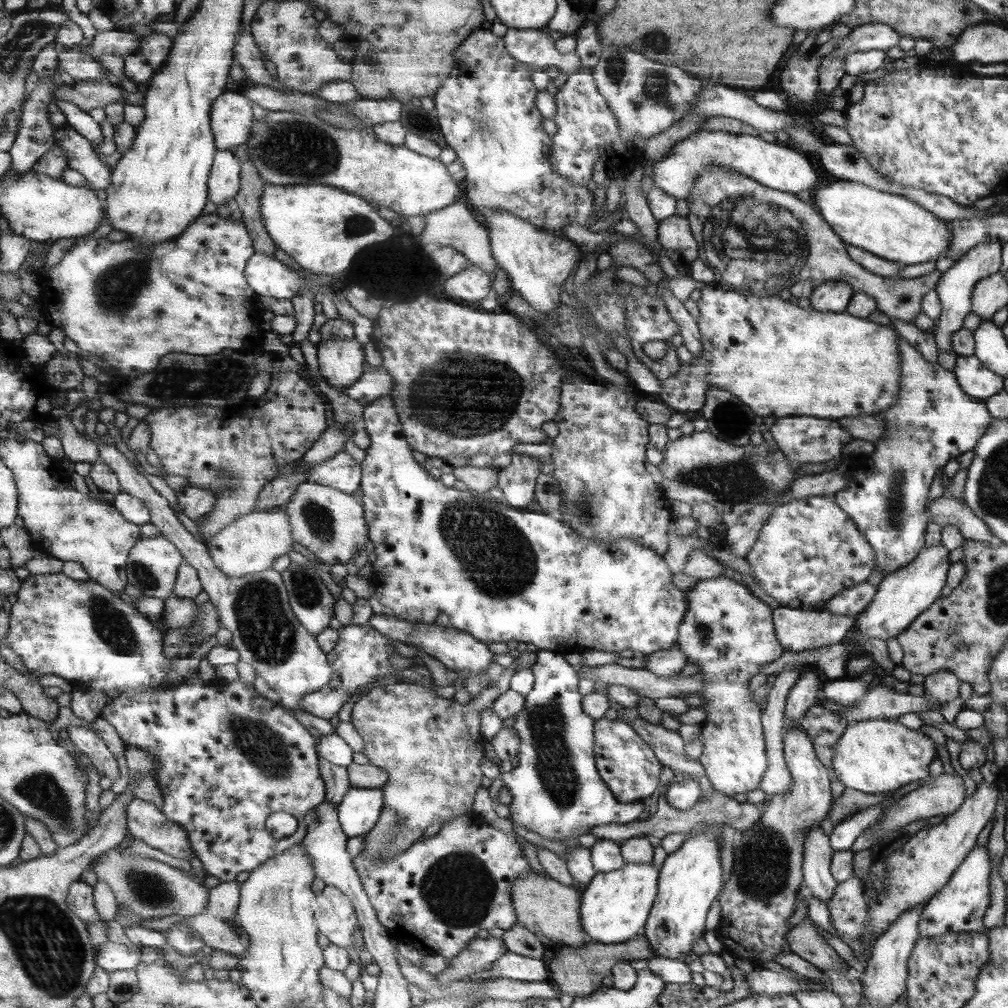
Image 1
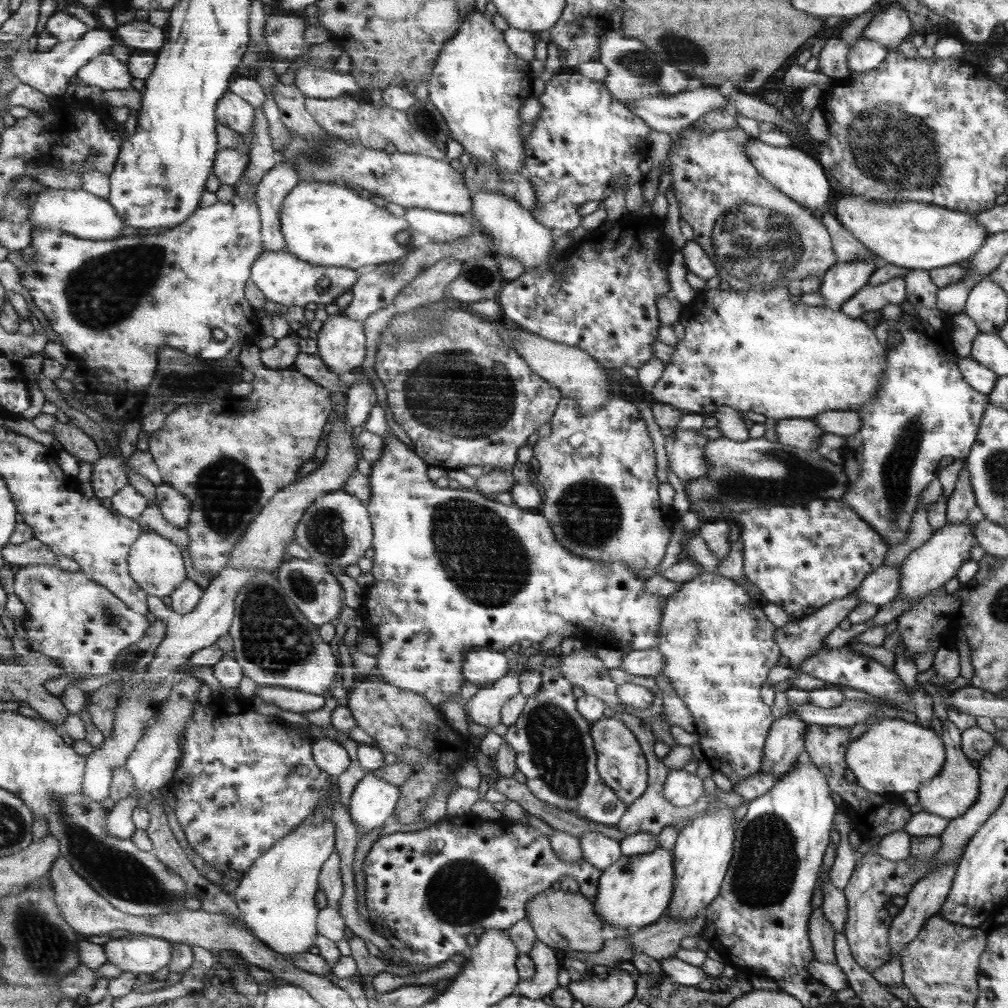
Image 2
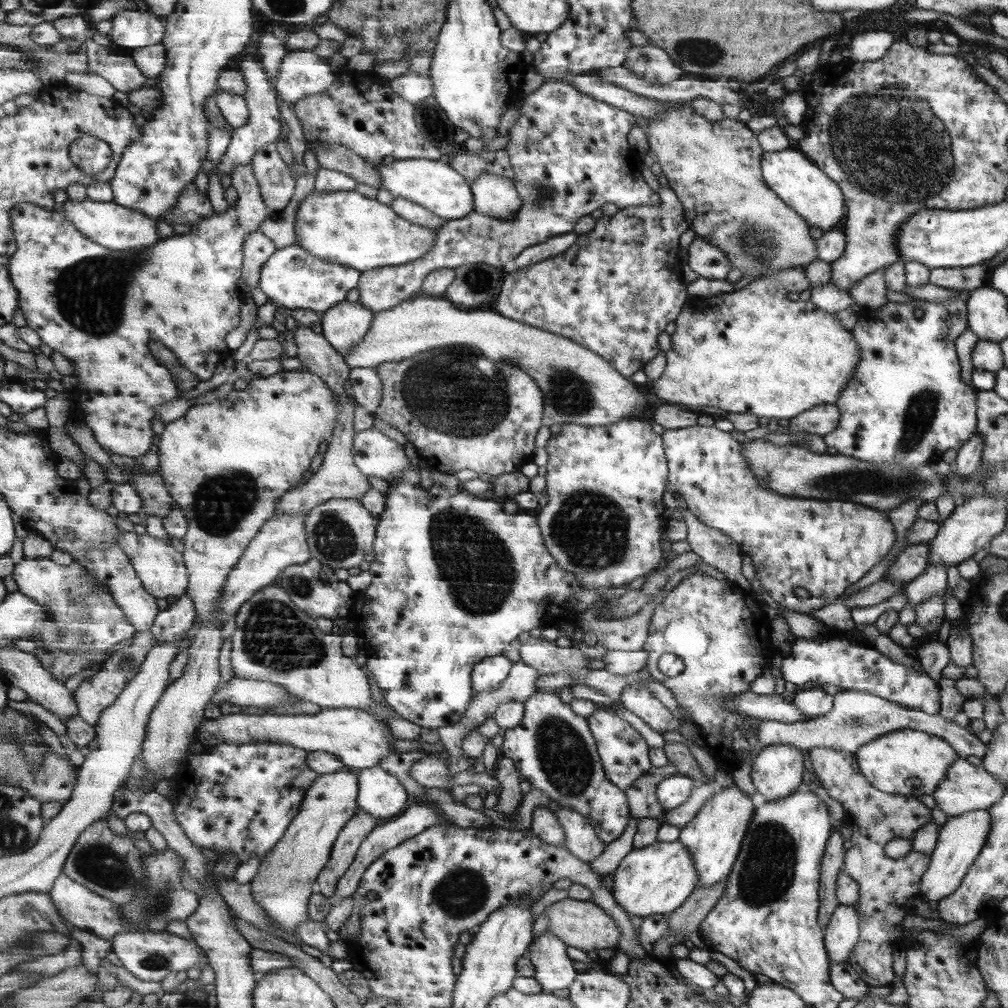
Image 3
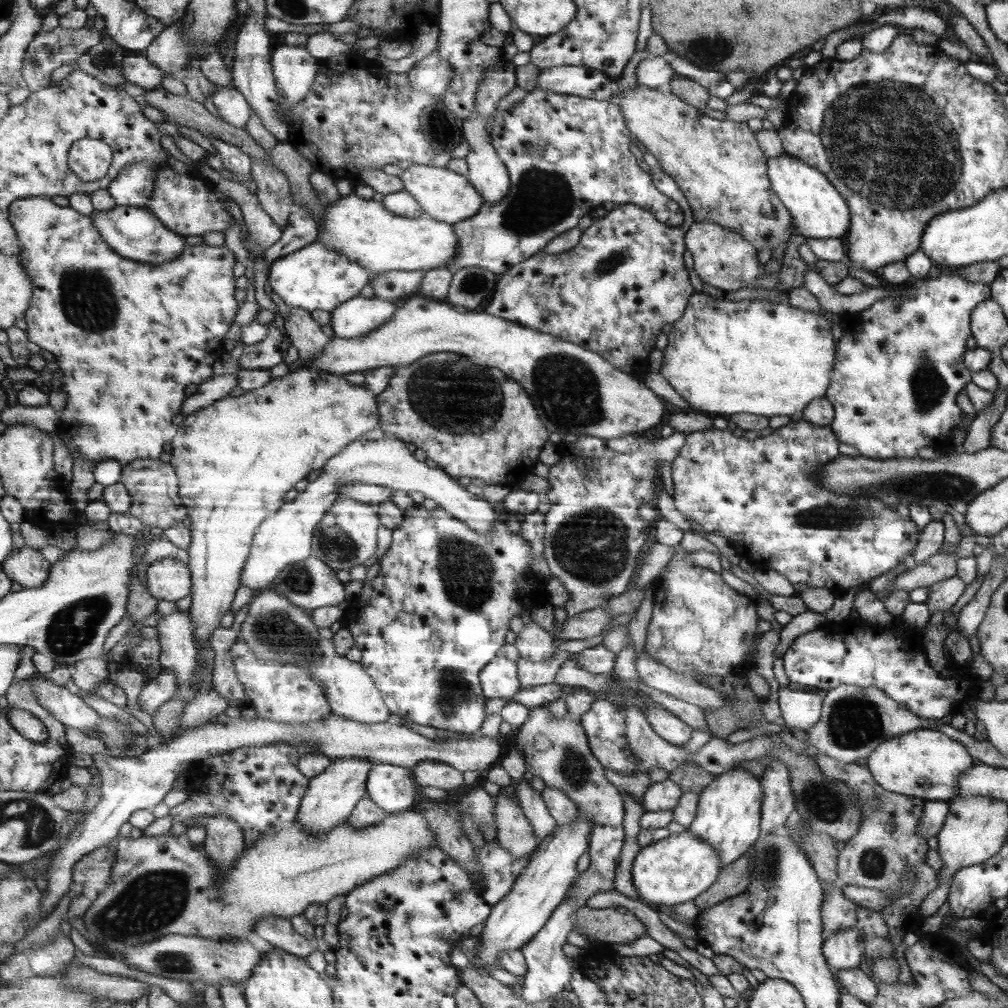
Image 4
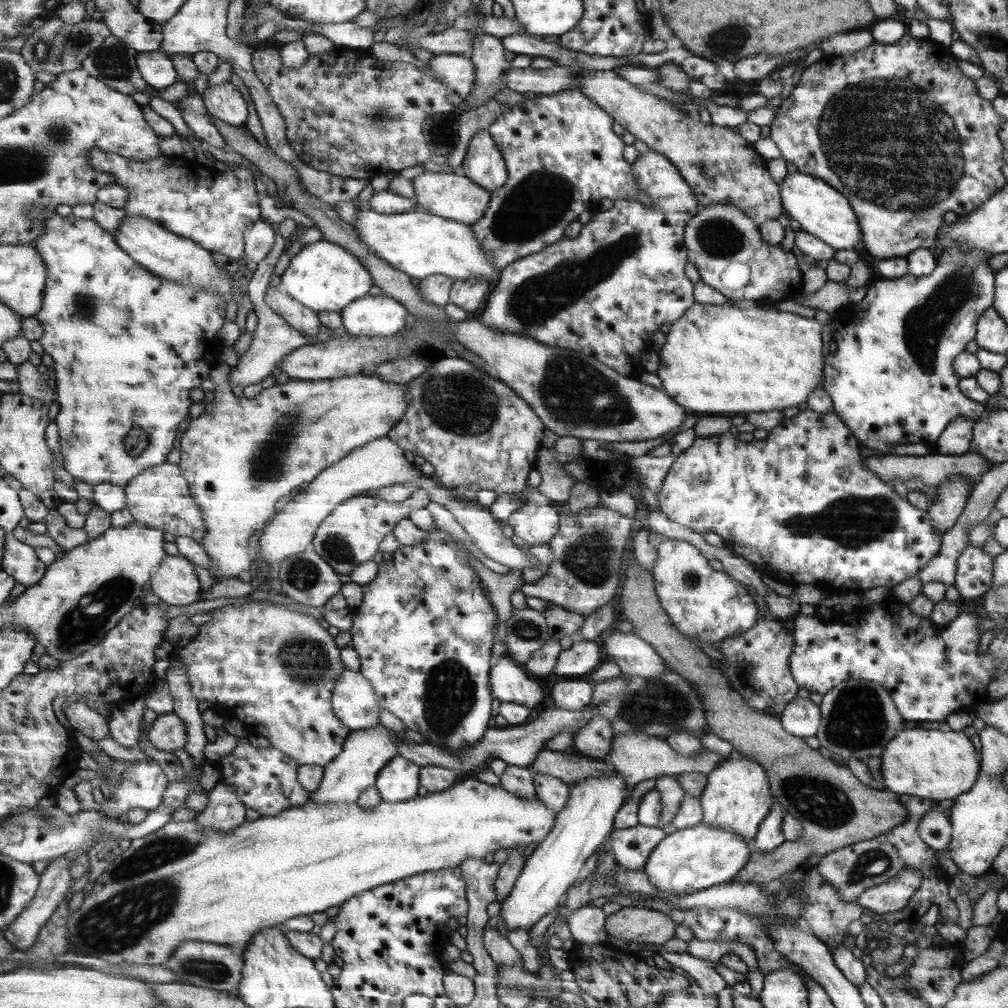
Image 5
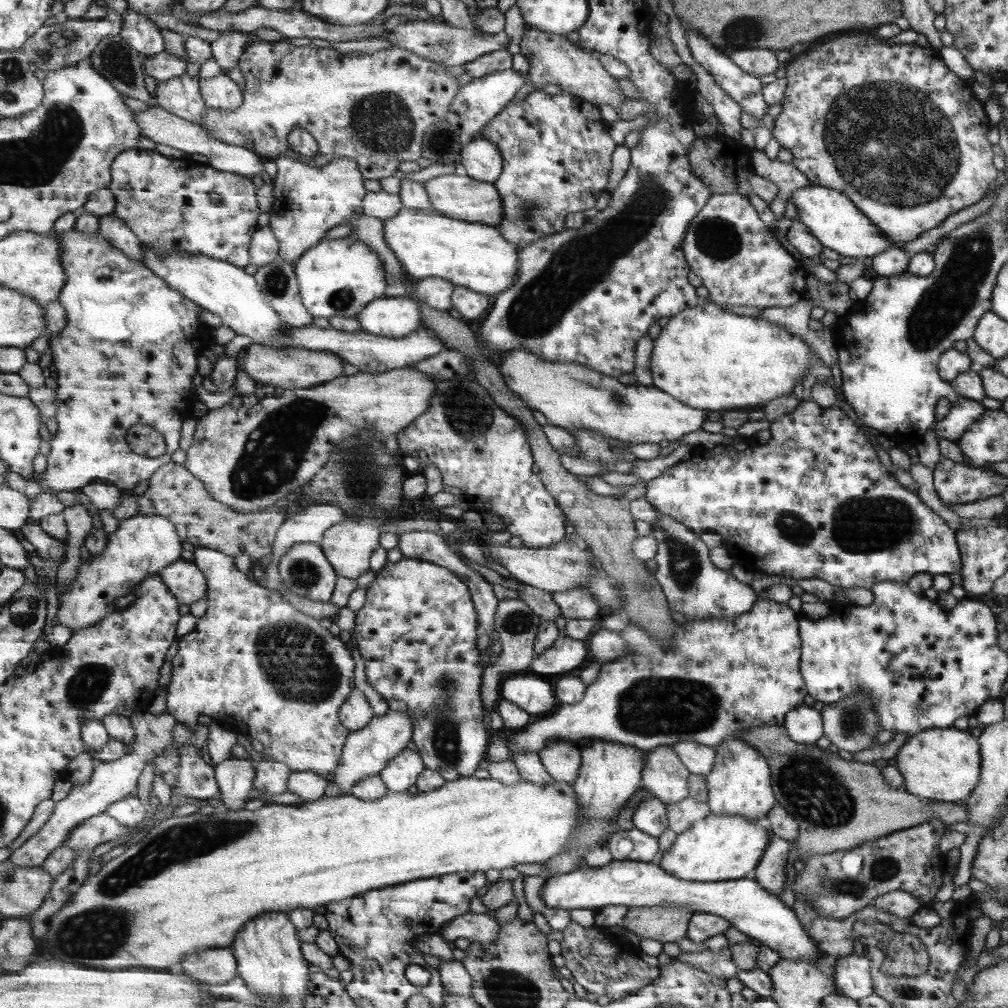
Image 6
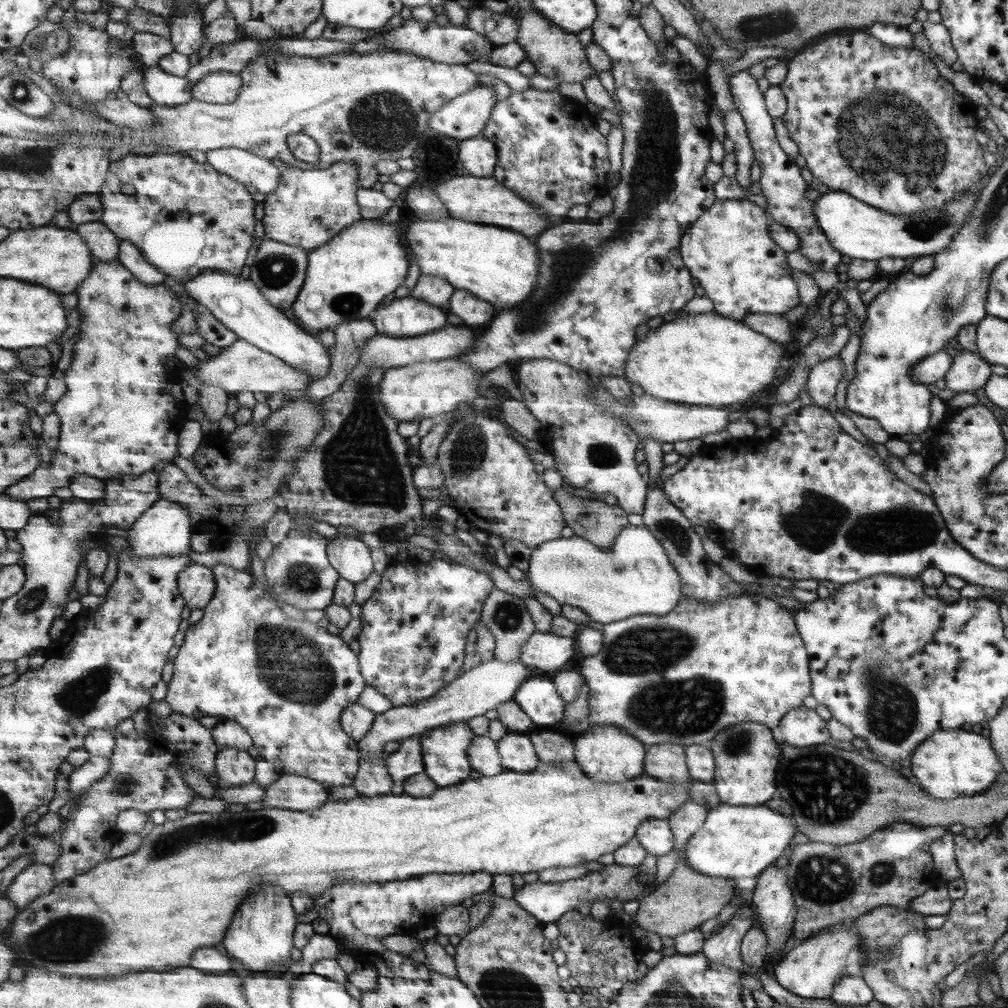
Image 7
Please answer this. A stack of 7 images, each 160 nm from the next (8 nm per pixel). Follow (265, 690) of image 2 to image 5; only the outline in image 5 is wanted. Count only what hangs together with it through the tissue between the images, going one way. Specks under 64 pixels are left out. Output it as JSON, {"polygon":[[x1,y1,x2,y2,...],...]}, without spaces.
{"polygon":[[178,714,158,715,152,726,142,731,156,748,172,753,188,743,186,722]]}

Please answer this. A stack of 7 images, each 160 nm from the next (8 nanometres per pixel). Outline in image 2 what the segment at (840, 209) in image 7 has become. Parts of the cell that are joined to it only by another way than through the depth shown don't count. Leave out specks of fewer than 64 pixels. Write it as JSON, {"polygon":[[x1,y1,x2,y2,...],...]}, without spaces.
{"polygon":[[758,138,747,139,744,144,744,152,746,152,747,160,754,165,762,178,773,185,778,192,785,194,811,212,814,212,815,209,822,209,825,214,829,180,823,172,824,168,821,168,813,158,795,150,795,146,769,146,763,144]]}

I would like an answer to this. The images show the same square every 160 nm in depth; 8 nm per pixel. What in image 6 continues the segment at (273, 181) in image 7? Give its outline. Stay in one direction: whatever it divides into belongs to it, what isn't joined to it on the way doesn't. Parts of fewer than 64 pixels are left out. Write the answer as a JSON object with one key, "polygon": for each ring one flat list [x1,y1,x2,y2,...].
{"polygon":[[149,106,149,110,145,112,135,112,135,120,137,120,137,126,141,128,143,136,151,139,153,142,182,150,186,156,191,154,205,155,209,158,209,164,220,171,232,172,248,177,253,177,255,174,263,172,261,159,259,159,259,155,256,152,239,145,227,144,214,137,201,125,184,120,159,106]]}

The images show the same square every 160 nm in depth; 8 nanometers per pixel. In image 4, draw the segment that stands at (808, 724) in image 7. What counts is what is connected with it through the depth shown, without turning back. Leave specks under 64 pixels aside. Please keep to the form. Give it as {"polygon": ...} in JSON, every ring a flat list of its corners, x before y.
{"polygon":[[773,660,772,673,778,682,778,706,784,723,789,728,805,730,818,721,822,698,816,692,788,689,790,681,783,669,783,660]]}

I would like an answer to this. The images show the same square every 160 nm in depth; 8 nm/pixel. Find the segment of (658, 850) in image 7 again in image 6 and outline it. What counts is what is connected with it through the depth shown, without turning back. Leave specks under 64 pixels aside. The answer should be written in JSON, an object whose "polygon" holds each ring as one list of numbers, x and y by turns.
{"polygon":[[655,797,641,801,630,819,637,830,652,837,658,838,659,834,668,828,665,805]]}

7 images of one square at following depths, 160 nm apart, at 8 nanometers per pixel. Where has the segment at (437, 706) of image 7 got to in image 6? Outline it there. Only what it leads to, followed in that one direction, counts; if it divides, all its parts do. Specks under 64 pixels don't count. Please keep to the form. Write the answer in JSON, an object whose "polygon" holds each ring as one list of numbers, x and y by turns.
{"polygon":[[391,709,383,716,375,715,375,718,362,728,361,731,351,732,348,736,345,748,341,753,341,760,337,767,332,783,336,784,342,792,351,795,358,782,368,776,380,774,387,765,397,758,413,741,414,724,412,718,404,712,395,712]]}

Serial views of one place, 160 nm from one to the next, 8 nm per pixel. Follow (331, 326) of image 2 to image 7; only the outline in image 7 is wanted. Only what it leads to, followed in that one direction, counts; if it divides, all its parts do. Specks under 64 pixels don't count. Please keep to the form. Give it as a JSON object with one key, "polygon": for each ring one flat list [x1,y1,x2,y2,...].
{"polygon":[[406,296,377,308,371,319,379,335,403,338,442,330,448,325,447,315,447,309]]}

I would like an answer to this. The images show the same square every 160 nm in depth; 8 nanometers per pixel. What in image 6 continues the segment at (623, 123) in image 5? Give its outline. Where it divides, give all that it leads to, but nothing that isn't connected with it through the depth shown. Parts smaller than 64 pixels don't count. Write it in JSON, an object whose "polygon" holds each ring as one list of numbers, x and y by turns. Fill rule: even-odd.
{"polygon":[[527,29,520,42,520,54,527,58,530,71,527,75,533,81,535,91,552,84,561,92,567,92,591,104,607,104,619,112,625,96,619,92,616,80,602,68,601,62,579,49,578,44,570,44,563,35,549,34,537,29],[720,134,719,137,697,138,688,146,686,157,690,161,692,175,697,176,699,181,703,181,703,185,707,185,711,195,736,193,745,198,747,195,755,195,765,204,769,204,778,195,778,188,773,182,759,176,753,170,751,153,752,150,741,142]]}

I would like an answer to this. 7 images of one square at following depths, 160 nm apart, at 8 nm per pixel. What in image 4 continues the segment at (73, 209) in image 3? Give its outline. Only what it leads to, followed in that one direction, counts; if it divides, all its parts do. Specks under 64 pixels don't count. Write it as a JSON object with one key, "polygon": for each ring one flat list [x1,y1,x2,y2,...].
{"polygon":[[117,205,110,211,95,210,90,217,94,220,95,228,100,232,102,239,106,240,117,254,131,260,152,265,161,264,176,259,187,246,183,235,167,228,167,225,147,207]]}

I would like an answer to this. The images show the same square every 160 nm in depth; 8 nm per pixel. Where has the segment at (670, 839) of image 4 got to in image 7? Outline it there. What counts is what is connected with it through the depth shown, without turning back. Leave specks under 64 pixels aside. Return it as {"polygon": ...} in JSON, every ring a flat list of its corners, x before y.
{"polygon":[[720,804,708,810,703,824,687,839,682,857,691,870,703,876,757,878,783,852,794,833,791,818,764,805,735,807]]}

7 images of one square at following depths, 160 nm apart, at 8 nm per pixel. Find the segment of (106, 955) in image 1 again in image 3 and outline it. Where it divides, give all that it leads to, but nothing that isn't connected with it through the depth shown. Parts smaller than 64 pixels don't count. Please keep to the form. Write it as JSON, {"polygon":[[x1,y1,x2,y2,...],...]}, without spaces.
{"polygon":[[126,931,116,934,112,939,113,952,122,962,124,968,135,977,144,981,162,982,171,973,189,970,193,966,199,966,203,953,202,948,197,947,189,940,181,936,170,934,168,931]]}

